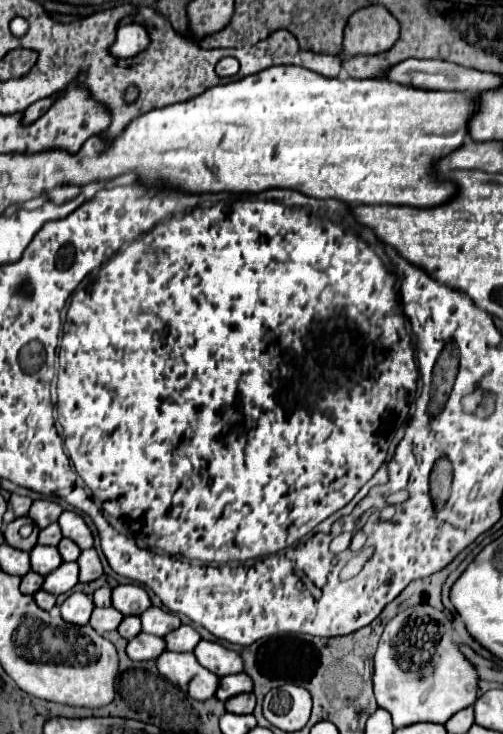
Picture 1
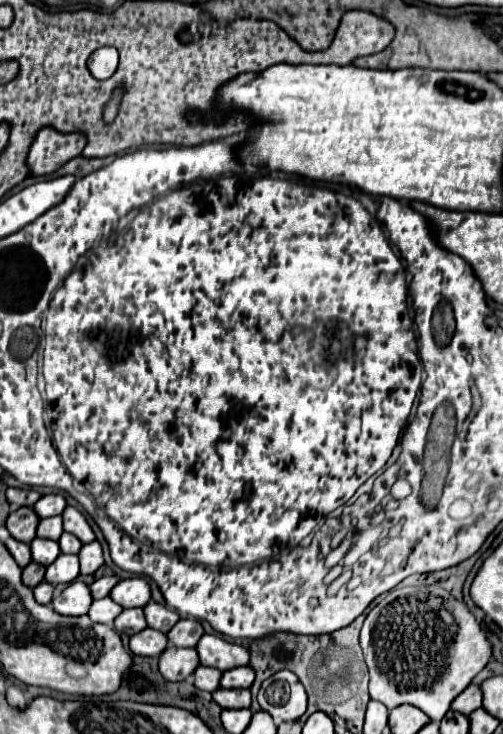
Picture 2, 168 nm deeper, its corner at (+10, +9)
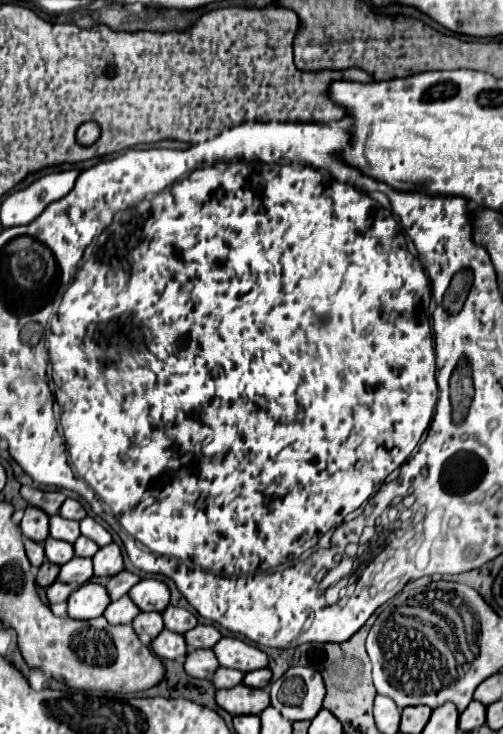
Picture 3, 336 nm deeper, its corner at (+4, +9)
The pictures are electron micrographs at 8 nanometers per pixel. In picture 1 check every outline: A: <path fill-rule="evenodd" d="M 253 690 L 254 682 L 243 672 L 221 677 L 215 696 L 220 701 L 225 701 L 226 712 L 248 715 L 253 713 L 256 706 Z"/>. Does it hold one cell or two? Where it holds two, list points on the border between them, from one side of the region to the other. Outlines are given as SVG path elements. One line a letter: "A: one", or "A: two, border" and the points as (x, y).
A: two, border (252, 692), (242, 692), (225, 701)

